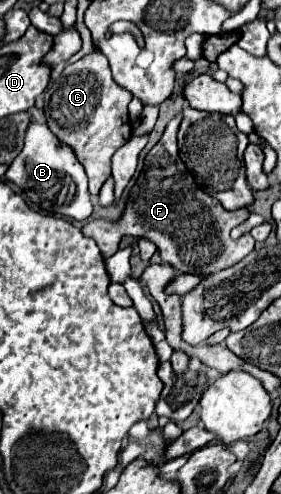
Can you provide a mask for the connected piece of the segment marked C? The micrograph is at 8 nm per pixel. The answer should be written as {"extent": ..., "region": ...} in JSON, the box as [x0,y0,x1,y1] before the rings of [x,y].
{"extent":[44,51,132,197],"region":[[[100,51],[84,55],[80,61],[66,65],[62,75],[44,91],[46,123],[62,143],[68,143],[76,151],[78,161],[86,169],[92,197],[98,195],[102,183],[110,177],[112,155],[132,137],[128,119],[130,101],[132,93],[112,79],[108,59]]]}

